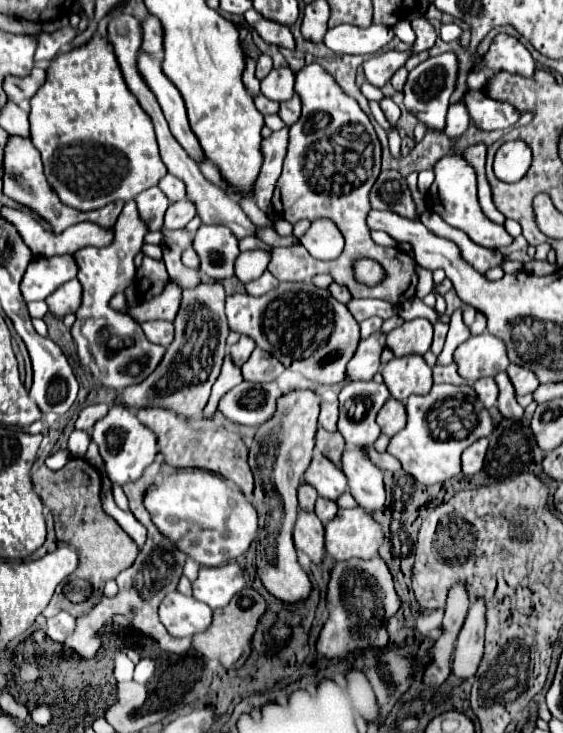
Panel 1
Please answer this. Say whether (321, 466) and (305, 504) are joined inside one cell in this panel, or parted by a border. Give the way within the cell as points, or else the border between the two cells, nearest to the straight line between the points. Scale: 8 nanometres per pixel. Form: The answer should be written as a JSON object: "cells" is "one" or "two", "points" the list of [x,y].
{"cells":"two","points":[[303,479],[306,482],[309,482],[309,485],[312,485],[314,486],[314,488],[316,488],[319,497]]}

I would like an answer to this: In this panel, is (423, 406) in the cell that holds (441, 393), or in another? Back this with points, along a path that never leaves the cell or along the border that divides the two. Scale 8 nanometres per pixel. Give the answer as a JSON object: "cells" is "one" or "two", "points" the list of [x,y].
{"cells":"one","points":[[432,399]]}

